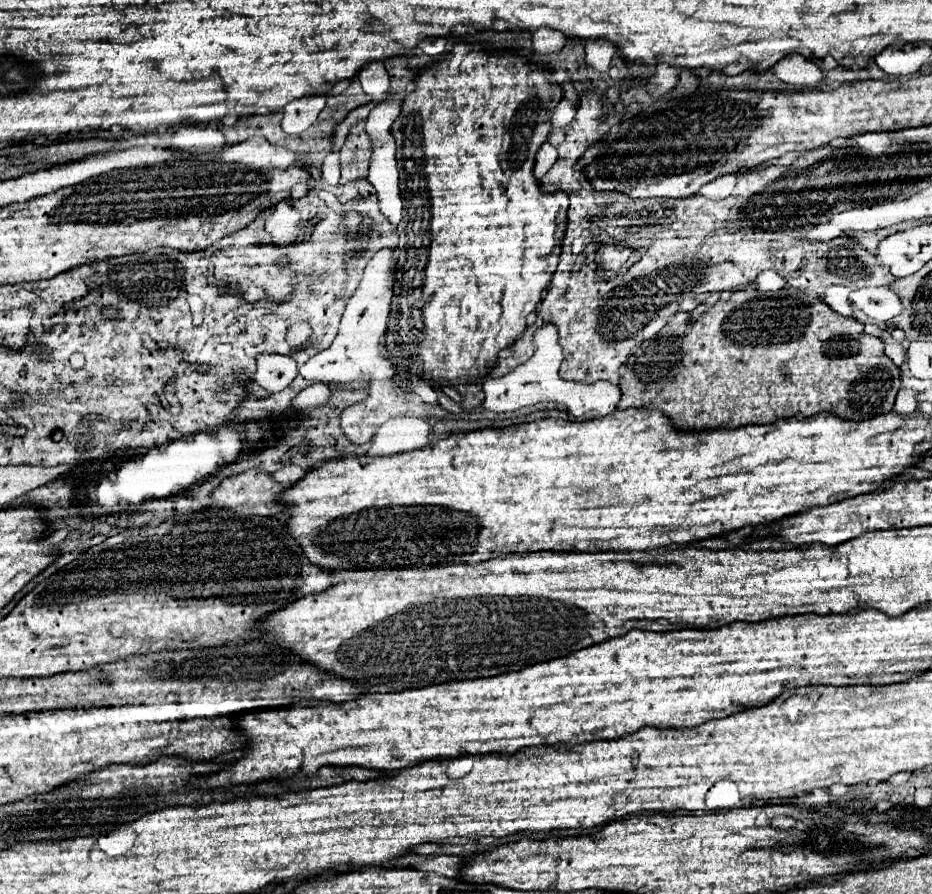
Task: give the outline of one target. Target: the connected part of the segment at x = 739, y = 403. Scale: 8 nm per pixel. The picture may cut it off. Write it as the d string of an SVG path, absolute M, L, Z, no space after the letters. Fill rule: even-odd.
M780 289L766 295L750 295L748 291L734 291L728 301L718 301L714 305L700 303L690 313L678 311L656 337L652 337L648 343L644 341L640 349L628 357L628 363L624 367L624 375L620 377L620 381L622 381L620 385L622 397L616 409L628 409L628 407L658 409L664 415L668 415L668 419L678 431L716 431L716 429L738 429L744 425L766 425L776 419L786 419L786 417L796 417L796 415L806 419L822 411L834 413L840 419L848 419L848 421L866 421L876 415L892 411L896 393L900 389L900 371L884 355L884 343L878 337L868 335L862 323L834 313L822 299L808 299L806 295L794 293L792 289Z

